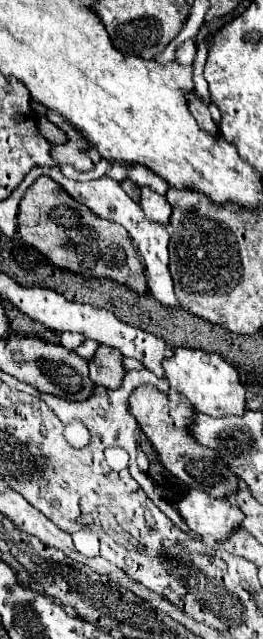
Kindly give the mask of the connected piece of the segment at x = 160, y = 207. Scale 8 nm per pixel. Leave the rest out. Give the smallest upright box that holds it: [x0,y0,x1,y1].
[141,187,171,225]

